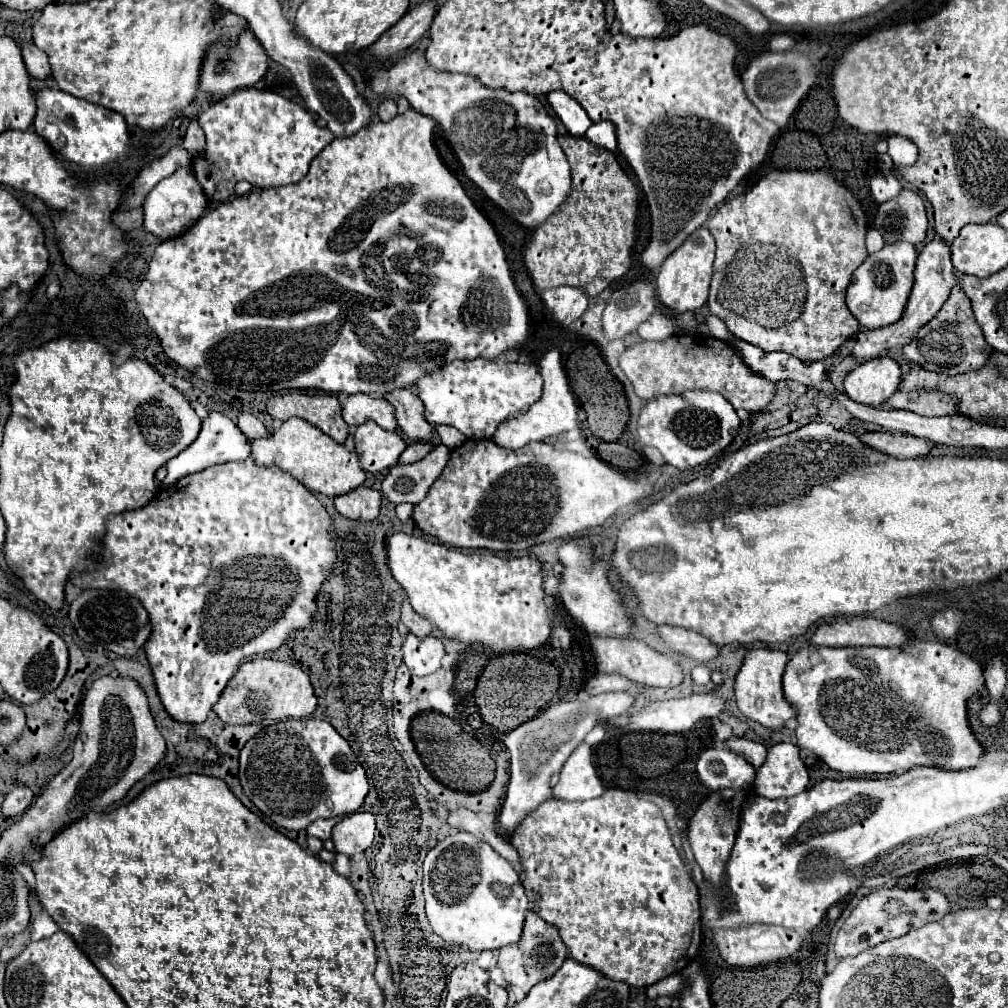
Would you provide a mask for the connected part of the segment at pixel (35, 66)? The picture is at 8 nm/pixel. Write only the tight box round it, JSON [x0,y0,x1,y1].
[20,42,50,80]

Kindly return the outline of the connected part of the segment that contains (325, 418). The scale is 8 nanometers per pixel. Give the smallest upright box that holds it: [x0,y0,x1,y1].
[266,394,348,444]

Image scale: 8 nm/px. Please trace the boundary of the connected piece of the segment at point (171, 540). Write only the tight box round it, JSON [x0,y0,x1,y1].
[70,456,334,724]

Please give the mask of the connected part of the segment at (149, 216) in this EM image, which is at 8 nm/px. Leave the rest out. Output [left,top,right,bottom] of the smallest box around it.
[144,166,208,240]

